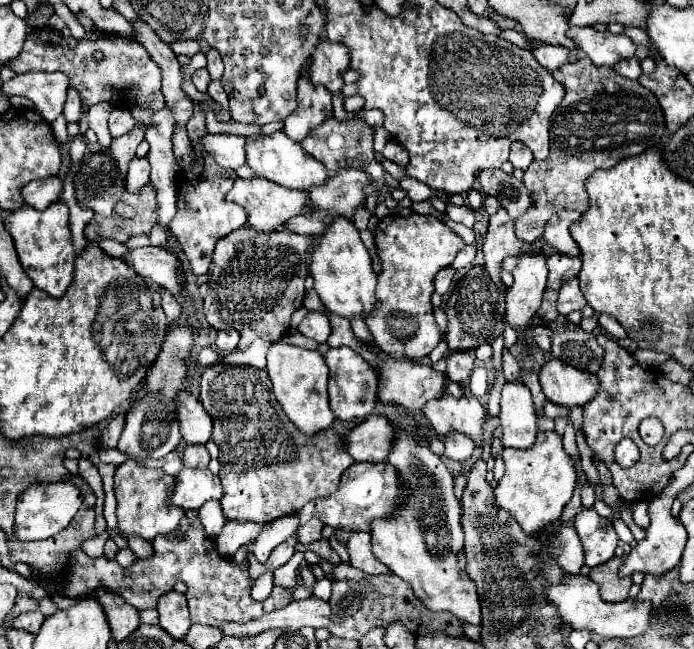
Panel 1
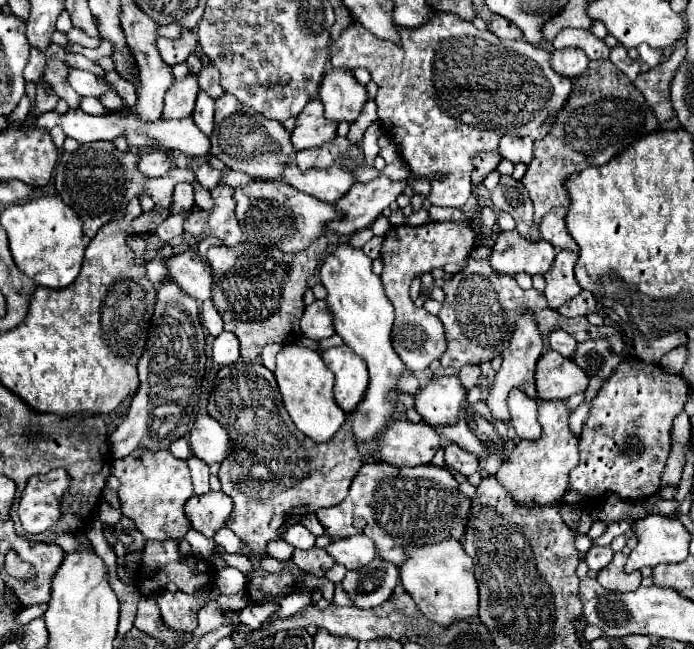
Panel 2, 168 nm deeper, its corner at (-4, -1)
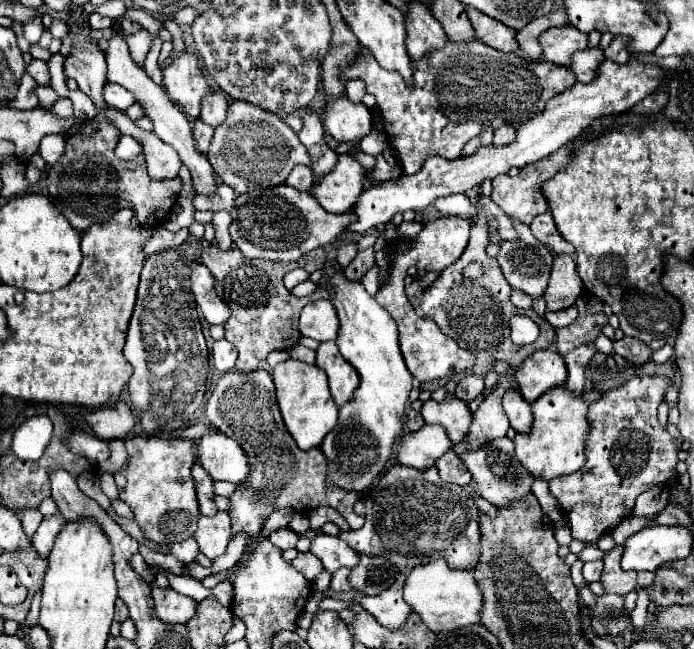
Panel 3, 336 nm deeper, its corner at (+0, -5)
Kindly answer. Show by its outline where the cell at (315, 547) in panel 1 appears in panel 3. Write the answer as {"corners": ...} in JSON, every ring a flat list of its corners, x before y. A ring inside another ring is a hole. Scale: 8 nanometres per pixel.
{"corners":[[301,552,293,562,291,562,293,566,295,566,295,570,299,570,309,582,313,582,315,580,315,576,323,570,323,564,317,560,317,556,313,556,311,552]]}

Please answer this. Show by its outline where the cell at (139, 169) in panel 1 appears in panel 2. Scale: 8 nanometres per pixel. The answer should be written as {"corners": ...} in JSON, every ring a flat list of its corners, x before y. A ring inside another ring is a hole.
{"corners":[[153,150,153,152,143,154,141,160,139,160,139,170,141,170,145,176,155,176,155,178,167,176,169,170,171,170,169,154,163,152,163,150]]}

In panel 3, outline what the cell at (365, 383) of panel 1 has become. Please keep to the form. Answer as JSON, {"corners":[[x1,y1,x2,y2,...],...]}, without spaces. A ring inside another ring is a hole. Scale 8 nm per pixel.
{"corners":[[321,342,319,344,317,366,327,372,331,396,333,396,337,408,341,408,345,402,349,402,355,388,359,386,357,370,347,364,347,360,341,356,335,342]]}

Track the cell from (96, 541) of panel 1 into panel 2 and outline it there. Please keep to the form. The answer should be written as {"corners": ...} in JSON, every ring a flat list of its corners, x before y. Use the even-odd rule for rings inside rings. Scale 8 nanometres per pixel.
{"corners":[[61,534,61,536,57,536,57,540,51,540,51,542,57,542,57,546,63,548,65,552,77,550,77,540,71,534]]}

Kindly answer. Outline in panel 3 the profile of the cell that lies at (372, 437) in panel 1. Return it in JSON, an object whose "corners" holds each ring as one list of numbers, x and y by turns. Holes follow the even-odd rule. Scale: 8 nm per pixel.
{"corners":[[425,424,421,430,407,432,401,436,401,446,395,458,401,466,425,470,431,468,435,460,445,454,451,446,453,444,441,426]]}

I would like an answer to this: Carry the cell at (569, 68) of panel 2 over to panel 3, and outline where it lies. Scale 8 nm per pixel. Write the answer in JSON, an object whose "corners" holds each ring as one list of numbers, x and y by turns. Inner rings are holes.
{"corners":[[587,48,585,52,575,52,571,56,571,70,579,82,589,82,595,78,599,64,605,60,601,48]]}

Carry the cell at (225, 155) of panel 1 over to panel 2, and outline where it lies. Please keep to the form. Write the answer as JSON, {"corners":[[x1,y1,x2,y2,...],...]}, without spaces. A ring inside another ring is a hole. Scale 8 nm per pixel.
{"corners":[[69,108,65,114,51,110,51,112,45,112,37,118,37,128,41,128,41,130,49,132,55,126,61,126,61,130,65,132,67,138,73,138,81,144,95,142,95,140,115,140,115,138,123,136,129,146,137,146,137,148,157,146,157,148,179,150,179,152,189,154,189,156,211,154,209,138,193,124,193,118,181,118,181,120,163,120,161,118,153,124,141,124,141,120,137,120,137,116,133,116,133,108,129,108,127,116,121,116,121,112,107,112,103,116,91,116,91,114,85,114,83,110]]}

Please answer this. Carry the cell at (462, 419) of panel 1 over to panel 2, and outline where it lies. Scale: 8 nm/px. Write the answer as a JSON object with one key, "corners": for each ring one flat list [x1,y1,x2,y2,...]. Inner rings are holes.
{"corners":[[483,402,463,404,459,412,459,422,455,426,441,426,439,432,445,440,451,440,465,452,477,456,481,470,485,470,491,476,497,472,497,468,501,468,501,464,509,458,509,452,513,452,515,448,515,442,507,436,507,424,495,420]]}

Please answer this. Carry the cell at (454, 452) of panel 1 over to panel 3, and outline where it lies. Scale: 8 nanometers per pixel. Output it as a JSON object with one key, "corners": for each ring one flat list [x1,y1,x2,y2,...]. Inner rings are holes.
{"corners":[[449,450,441,456,441,460,437,460,437,470,439,470,439,476,445,480,445,482,451,482,451,484,459,484,459,486,465,486,471,482,471,472,463,466,463,462,459,460,459,456]]}

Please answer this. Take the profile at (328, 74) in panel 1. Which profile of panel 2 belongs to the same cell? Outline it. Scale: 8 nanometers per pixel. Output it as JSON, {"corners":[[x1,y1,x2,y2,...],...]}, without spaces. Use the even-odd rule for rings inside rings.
{"corners":[[329,68,325,74,321,88,319,88,319,98,325,106,325,118,333,122,349,122,353,124,367,102,367,90,361,86,351,70,343,68]]}

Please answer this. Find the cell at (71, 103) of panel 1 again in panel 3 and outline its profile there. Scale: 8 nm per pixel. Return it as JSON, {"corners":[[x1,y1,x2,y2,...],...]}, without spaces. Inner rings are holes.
{"corners":[[33,60,29,66,27,66,27,72,35,78,35,82,39,86,49,86,51,84,51,76,49,76,49,66,47,62,43,60]]}

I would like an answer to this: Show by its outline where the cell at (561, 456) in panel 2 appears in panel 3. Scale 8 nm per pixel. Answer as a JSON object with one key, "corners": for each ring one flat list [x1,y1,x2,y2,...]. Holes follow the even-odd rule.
{"corners":[[553,388,541,396,541,400,531,404,533,408,533,428,529,434,515,436,515,454,517,460,527,468,531,478,553,480,565,474,577,472,585,462,585,436,589,432,587,422,587,404,583,402,583,394,575,394,567,388]]}

